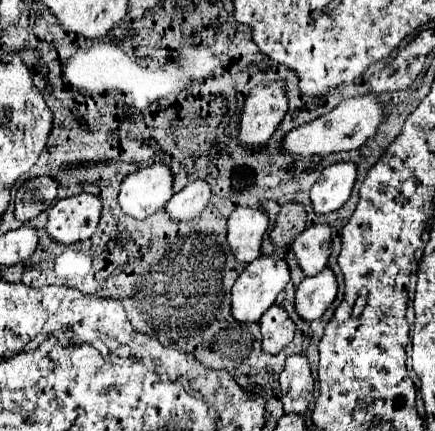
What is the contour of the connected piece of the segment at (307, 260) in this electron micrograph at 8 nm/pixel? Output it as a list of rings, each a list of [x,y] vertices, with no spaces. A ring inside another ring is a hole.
[[[328,224],[308,226],[292,242],[292,248],[304,276],[322,272],[322,268],[328,266],[328,256],[332,252],[332,226]]]

